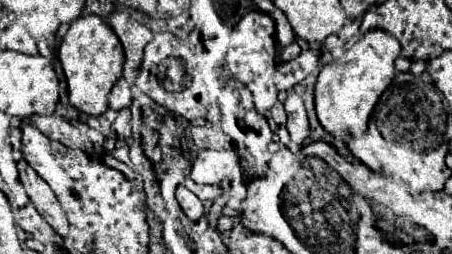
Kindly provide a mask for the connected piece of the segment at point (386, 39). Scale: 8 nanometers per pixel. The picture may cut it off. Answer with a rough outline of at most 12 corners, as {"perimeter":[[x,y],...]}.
{"perimeter":[[370,30],[320,70],[318,120],[362,134],[400,42]]}

